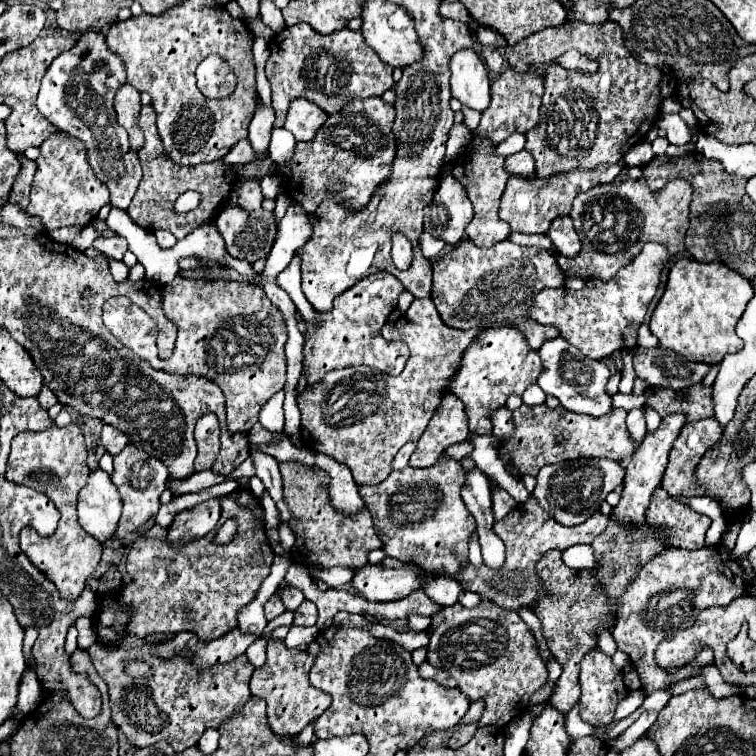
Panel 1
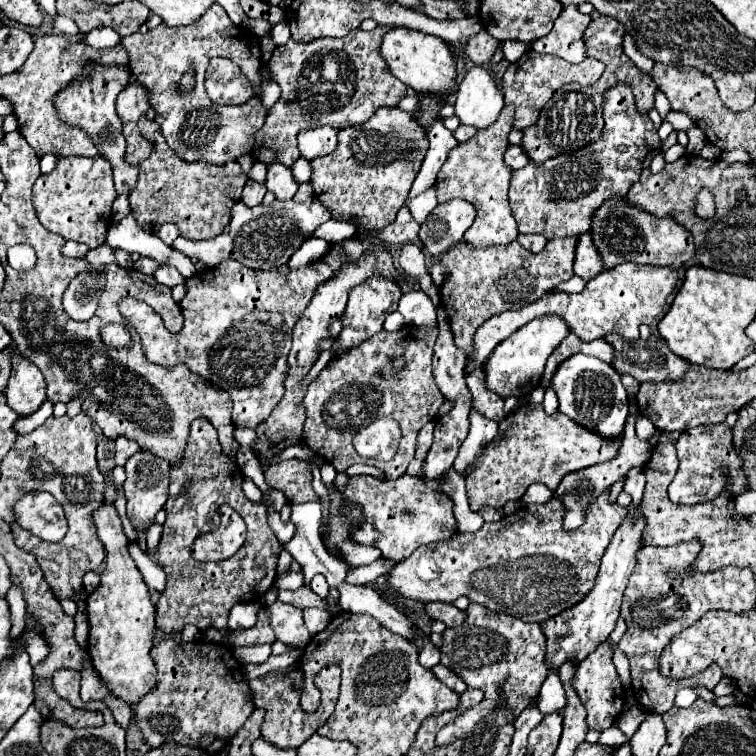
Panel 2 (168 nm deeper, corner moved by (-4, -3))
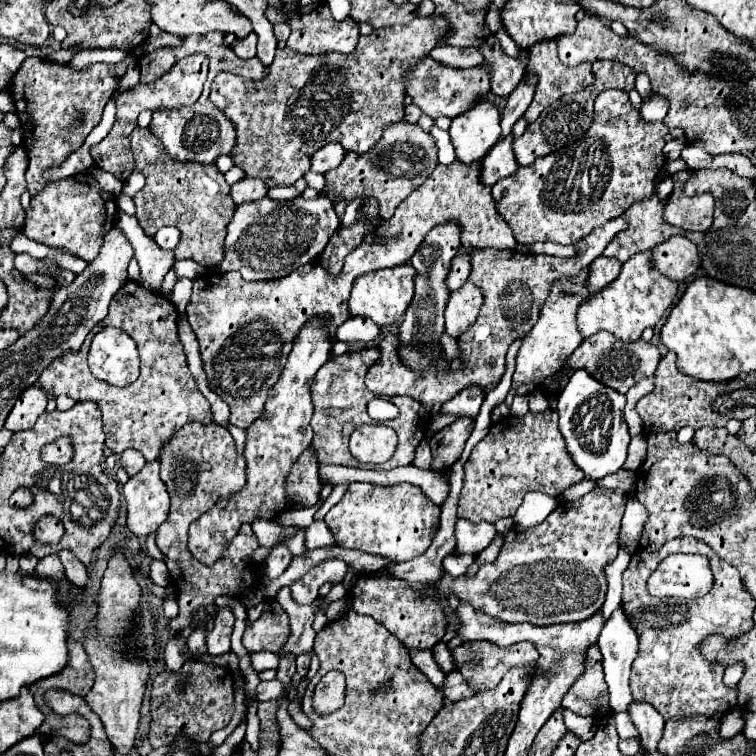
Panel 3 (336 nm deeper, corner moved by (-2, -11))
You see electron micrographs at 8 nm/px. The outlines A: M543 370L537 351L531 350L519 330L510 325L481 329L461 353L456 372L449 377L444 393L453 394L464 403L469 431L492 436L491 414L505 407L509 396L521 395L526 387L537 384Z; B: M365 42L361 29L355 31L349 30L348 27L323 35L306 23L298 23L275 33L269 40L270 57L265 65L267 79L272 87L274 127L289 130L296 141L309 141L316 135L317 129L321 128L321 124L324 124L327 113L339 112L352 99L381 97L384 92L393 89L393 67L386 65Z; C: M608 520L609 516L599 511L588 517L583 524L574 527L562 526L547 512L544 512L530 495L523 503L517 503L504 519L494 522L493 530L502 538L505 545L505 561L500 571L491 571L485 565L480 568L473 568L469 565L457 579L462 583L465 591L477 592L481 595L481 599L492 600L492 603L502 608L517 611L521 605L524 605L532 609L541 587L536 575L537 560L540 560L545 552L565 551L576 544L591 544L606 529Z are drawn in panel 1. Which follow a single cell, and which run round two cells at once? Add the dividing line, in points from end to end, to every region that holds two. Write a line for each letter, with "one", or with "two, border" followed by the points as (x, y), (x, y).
A: one
B: two, border (326, 113), (316, 103), (306, 97), (298, 96), (289, 103), (283, 126)
C: one

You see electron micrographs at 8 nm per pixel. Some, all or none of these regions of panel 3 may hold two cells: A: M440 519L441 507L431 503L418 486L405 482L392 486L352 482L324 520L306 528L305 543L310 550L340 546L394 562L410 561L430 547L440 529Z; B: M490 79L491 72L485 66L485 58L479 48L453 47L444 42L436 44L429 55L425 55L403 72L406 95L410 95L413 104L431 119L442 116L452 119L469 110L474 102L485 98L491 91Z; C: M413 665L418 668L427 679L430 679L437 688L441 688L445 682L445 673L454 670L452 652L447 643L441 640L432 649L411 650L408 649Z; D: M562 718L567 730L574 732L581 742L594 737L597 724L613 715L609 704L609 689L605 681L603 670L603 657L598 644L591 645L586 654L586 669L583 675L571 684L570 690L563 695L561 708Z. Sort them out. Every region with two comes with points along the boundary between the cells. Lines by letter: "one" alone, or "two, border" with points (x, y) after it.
A: two, border (324, 521), (330, 533), (337, 545)
B: two, border (429, 55), (453, 68), (468, 68), (484, 64)
C: two, border (431, 649), (433, 659), (444, 674)
D: two, border (561, 708), (565, 707), (578, 714), (588, 715), (597, 723)

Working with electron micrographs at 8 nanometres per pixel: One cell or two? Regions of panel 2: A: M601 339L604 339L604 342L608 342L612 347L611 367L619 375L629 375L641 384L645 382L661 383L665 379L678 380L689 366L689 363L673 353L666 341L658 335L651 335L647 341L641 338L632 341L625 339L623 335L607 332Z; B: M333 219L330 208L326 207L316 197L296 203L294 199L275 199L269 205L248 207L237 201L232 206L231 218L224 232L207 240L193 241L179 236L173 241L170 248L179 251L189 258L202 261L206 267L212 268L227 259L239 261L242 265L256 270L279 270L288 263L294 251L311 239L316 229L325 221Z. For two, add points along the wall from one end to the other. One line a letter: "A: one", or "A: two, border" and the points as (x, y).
A: one
B: one

